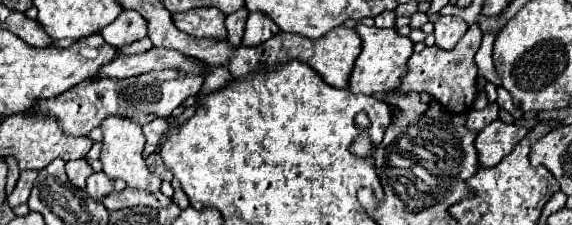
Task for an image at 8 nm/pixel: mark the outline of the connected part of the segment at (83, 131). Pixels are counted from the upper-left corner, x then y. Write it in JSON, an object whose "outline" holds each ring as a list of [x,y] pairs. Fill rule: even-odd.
{"outline":[[[162,69],[162,71],[150,71],[136,77],[126,77],[126,79],[84,81],[84,85],[70,89],[68,93],[64,93],[64,97],[58,97],[56,101],[38,101],[36,105],[40,107],[42,113],[56,115],[66,133],[80,137],[80,135],[88,135],[108,115],[128,117],[140,125],[146,125],[154,117],[170,117],[170,113],[184,99],[198,95],[202,83],[204,83],[204,75],[200,73]]]}

